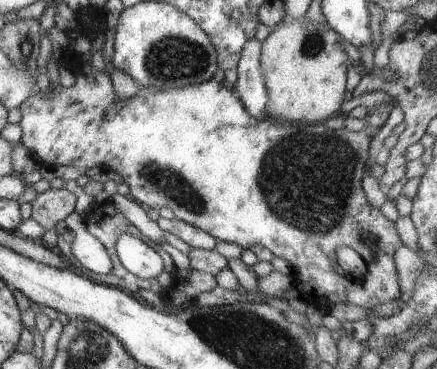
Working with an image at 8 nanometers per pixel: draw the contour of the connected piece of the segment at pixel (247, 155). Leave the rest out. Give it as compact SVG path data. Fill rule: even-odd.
M82 55L71 60L60 58L60 65L66 64L74 72L74 77L77 77L77 82L72 87L64 88L61 85L56 85L50 82L50 93L45 96L42 91L38 91L34 95L30 95L28 99L22 102L18 109L22 114L19 122L22 128L21 141L28 148L29 162L46 168L57 167L76 167L87 171L89 168L100 167L106 169L117 182L126 183L130 188L128 197L132 198L145 208L161 208L168 207L175 218L189 223L202 231L212 235L218 242L226 241L226 243L237 243L244 250L250 250L254 245L266 247L270 249L275 256L282 257L288 261L293 276L293 287L295 287L302 299L307 304L314 303L314 305L328 310L328 308L336 305L336 303L352 303L358 307L365 309L372 309L373 307L388 303L388 301L396 301L400 298L400 288L398 283L398 271L396 271L395 253L396 249L400 247L401 241L398 237L398 231L394 226L394 222L385 218L380 208L372 206L364 191L362 190L362 177L367 170L368 149L370 149L370 141L372 135L386 123L392 107L395 105L380 105L376 109L370 109L366 115L366 127L362 131L349 131L346 128L339 130L331 130L322 124L296 123L293 121L276 121L275 119L262 116L260 119L254 119L244 104L232 88L225 82L218 82L215 79L210 79L198 85L190 85L182 87L182 89L154 89L154 87L144 87L139 85L139 91L132 97L127 99L120 99L116 95L116 86L112 86L109 75L104 71L96 69L90 61L84 61ZM371 233L374 235L376 244L370 246L363 240L361 235ZM338 245L345 245L354 249L356 253L360 254L366 264L366 273L362 279L352 279L352 277L345 275L340 276L334 268L336 265L336 247Z

